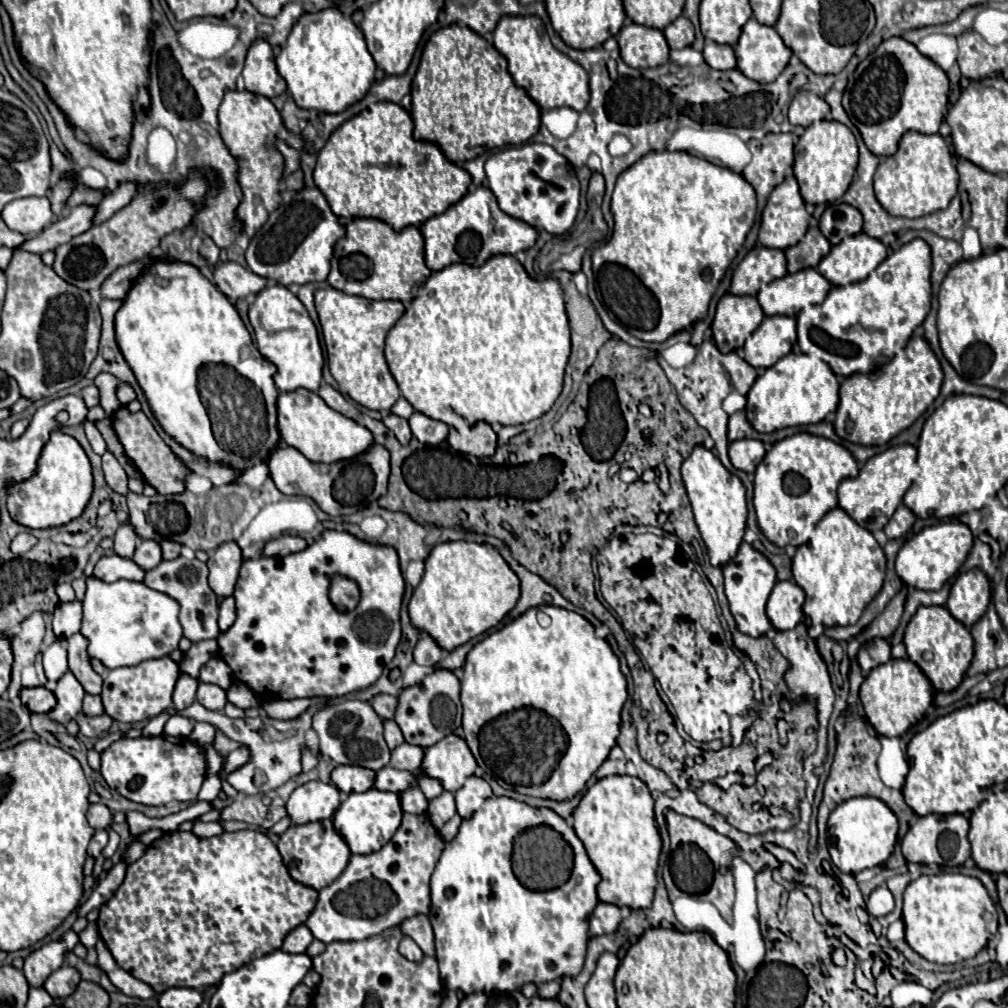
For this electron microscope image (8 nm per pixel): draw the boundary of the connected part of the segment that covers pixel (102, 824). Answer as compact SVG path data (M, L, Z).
M104 803L90 805L90 809L88 809L88 823L94 829L106 829L106 827L110 827L110 823L112 823L110 809Z

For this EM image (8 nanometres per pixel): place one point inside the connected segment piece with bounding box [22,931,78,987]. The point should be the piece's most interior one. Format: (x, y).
(39, 964)

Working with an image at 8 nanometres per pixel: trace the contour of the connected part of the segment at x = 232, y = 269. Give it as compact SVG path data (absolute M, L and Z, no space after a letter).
M232 261L218 263L212 273L214 273L214 283L220 287L220 291L234 301L260 293L268 283L264 277L258 277L256 273Z

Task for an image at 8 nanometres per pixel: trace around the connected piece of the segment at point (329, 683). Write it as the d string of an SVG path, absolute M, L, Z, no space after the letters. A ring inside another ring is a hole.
M324 531L310 547L286 557L248 559L242 563L236 581L236 621L216 639L220 657L234 671L234 677L250 687L260 699L298 699L298 697L342 697L362 691L378 681L386 663L392 661L400 643L400 605L404 579L398 555L392 547L370 545L346 531ZM344 575L358 583L360 603L352 613L340 613L328 599L330 579Z

